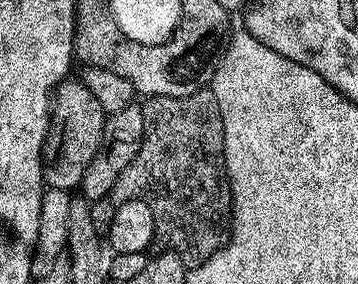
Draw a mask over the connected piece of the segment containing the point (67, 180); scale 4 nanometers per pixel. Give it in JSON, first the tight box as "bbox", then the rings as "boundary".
{"bbox":[44,79,106,190],"boundary":[[[65,79],[52,90],[52,103],[48,118],[48,134],[44,140],[44,184],[50,189],[75,190],[80,180],[86,175],[86,167],[101,152],[104,145],[104,122],[106,114],[102,103],[90,92],[90,87],[84,85],[83,80]]]}

